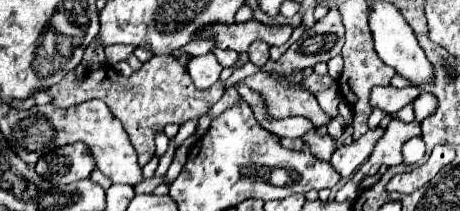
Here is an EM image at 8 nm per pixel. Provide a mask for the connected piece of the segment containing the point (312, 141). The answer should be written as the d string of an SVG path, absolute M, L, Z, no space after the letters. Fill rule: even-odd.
M316 129L306 131L300 139L304 145L310 147L310 151L314 151L314 157L322 159L322 161L328 161L330 155L334 153L334 147L336 147L334 139L330 139L328 135L318 135Z

